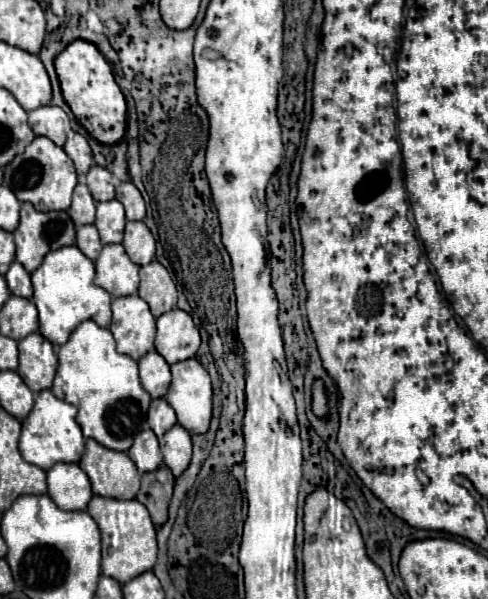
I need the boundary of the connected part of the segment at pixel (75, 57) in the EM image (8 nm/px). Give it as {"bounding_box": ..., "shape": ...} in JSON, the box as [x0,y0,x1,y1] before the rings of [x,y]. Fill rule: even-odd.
{"bounding_box":[56,40,126,144],"shape":[[[76,40],[56,58],[56,74],[60,80],[62,96],[70,106],[76,120],[100,144],[116,144],[126,132],[126,100],[120,92],[112,68],[92,42]]]}

